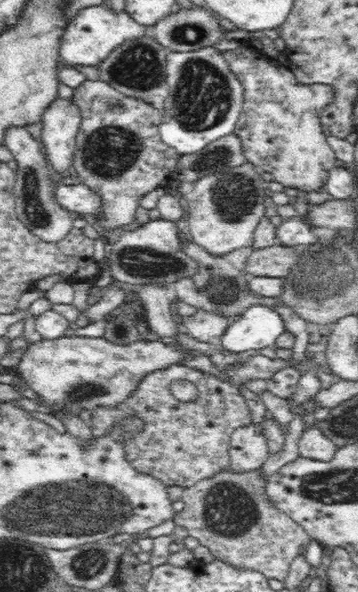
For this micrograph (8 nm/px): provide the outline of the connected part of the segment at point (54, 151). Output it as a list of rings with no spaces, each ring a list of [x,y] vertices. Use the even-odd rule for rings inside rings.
[[[58,98],[41,115],[39,140],[55,175],[66,174],[72,168],[80,120],[80,110],[70,99]]]

